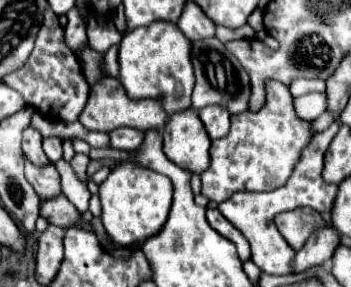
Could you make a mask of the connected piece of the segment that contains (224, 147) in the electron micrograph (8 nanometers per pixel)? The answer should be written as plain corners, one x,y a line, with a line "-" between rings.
281,81
265,83
265,103
259,111
243,111
231,115
227,137
211,143
211,165
201,173
201,195
221,203
237,191
273,191
287,183
303,149
311,143
315,131
311,121
299,119
293,107
293,95

